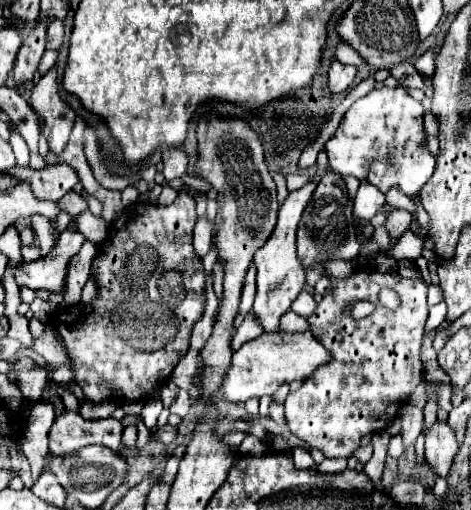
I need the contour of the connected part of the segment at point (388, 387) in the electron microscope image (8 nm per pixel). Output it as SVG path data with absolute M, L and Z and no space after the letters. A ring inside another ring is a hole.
M363 268L355 270L355 274L347 280L331 280L333 292L327 292L323 300L319 302L313 316L309 316L311 332L323 340L325 348L331 348L331 354L335 360L331 364L325 364L323 368L317 368L311 378L303 380L301 388L297 392L291 392L285 400L285 418L289 424L289 430L303 440L305 444L321 450L325 458L343 456L347 458L359 448L359 442L365 434L373 434L379 430L385 430L393 418L397 416L401 404L409 398L409 394L419 384L423 372L421 372L421 338L423 328L427 320L427 284L419 280L407 280L407 278L393 278L387 274L379 274L377 270ZM381 288L393 288L399 298L401 306L397 312L391 312L379 304L379 290ZM355 300L369 300L375 304L375 312L363 320L353 320L349 314L345 314L345 306Z

